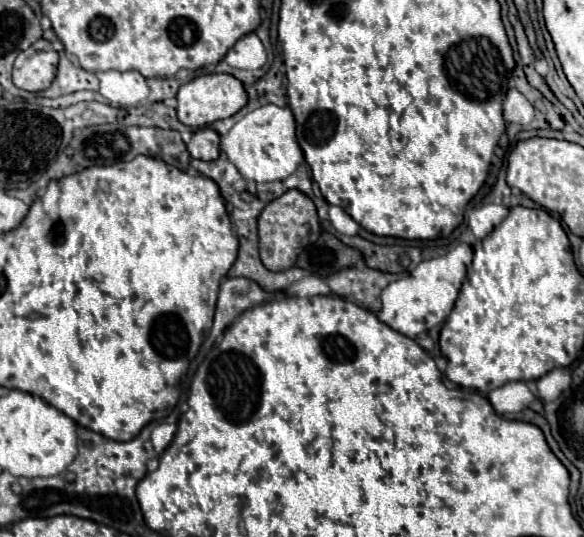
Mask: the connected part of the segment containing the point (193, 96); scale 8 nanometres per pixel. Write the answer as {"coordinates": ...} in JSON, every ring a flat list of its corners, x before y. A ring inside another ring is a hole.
{"coordinates":[[217,73,201,75,181,85,177,93,177,117,181,123,189,127,203,127,203,125,211,125,217,119,235,115,245,103,247,103,247,93,239,79,231,75,217,75]]}

